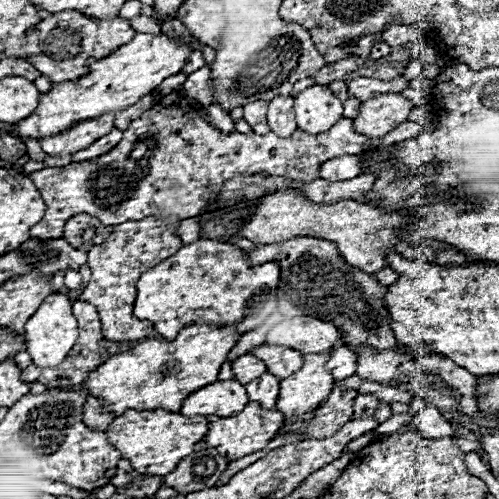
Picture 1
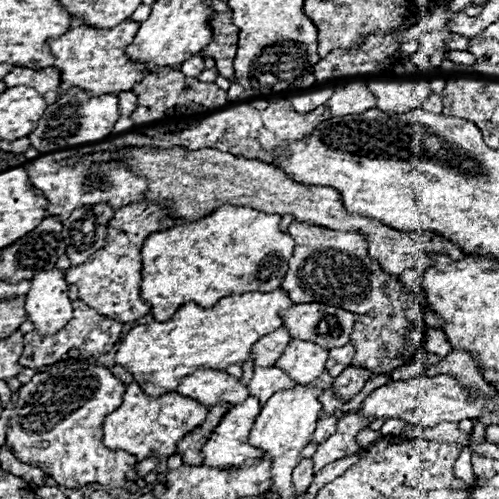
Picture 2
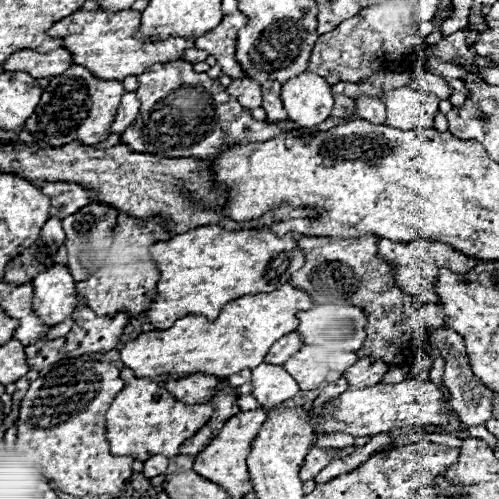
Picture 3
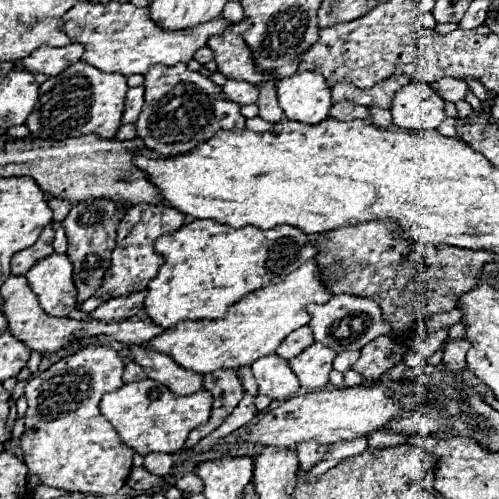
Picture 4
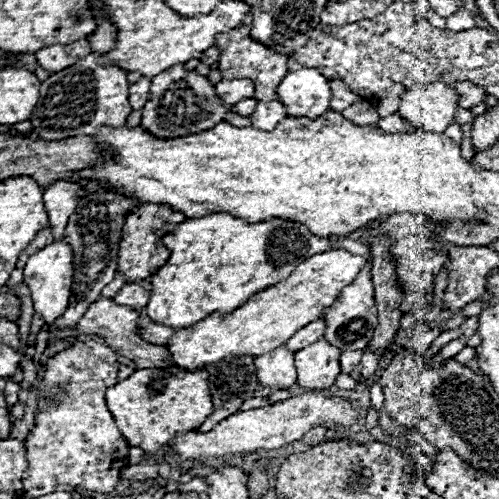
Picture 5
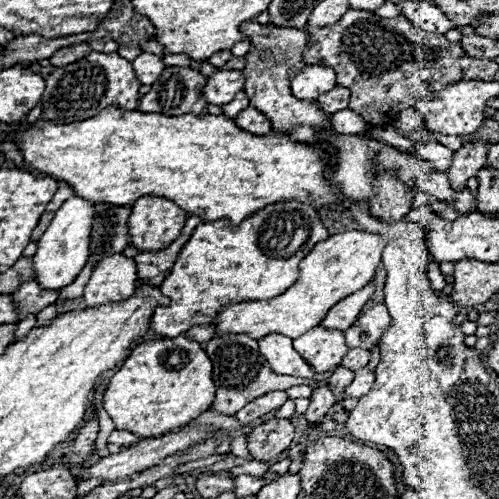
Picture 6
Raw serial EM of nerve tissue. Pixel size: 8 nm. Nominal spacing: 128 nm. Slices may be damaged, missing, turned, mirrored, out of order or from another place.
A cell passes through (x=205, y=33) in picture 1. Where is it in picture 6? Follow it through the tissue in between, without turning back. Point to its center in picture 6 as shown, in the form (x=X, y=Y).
(x=275, y=56)

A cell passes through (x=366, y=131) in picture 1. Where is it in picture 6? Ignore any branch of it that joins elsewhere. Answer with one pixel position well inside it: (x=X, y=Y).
(x=457, y=110)

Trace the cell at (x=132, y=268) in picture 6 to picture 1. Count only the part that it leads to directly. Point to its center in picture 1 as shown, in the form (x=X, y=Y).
(x=219, y=399)

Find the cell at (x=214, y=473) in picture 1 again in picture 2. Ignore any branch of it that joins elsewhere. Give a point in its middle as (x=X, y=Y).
(x=190, y=449)

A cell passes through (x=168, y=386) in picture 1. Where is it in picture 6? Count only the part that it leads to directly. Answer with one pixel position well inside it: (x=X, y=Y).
(x=347, y=262)

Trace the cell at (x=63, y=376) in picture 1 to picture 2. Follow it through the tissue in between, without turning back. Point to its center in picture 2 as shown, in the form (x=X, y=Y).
(x=89, y=336)

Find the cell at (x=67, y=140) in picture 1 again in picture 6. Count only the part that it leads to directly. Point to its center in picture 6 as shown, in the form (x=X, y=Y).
(x=78, y=92)

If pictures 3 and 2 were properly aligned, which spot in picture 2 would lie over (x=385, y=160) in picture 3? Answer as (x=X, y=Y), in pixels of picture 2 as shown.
(x=383, y=146)

